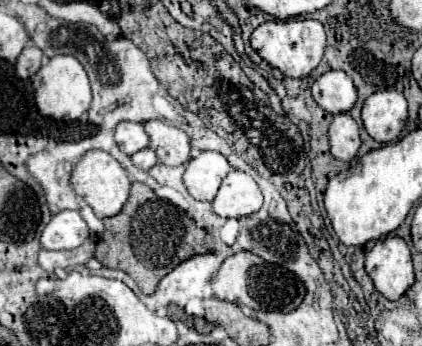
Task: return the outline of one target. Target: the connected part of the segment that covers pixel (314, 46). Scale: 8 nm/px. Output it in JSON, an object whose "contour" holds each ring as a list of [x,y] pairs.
{"contour":[[[270,20],[252,30],[250,46],[260,54],[264,62],[268,62],[272,68],[278,68],[284,76],[306,78],[322,60],[326,48],[326,32],[324,26],[316,20]]]}

